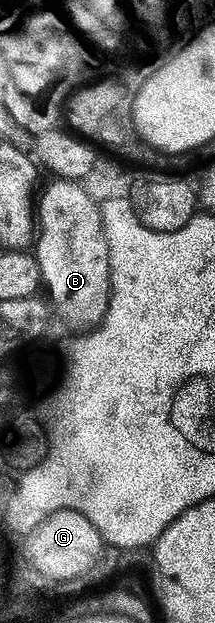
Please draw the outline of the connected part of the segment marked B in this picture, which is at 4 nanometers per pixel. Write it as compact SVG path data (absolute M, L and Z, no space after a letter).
M57 179L50 182L36 198L32 253L38 262L41 283L48 290L46 296L55 319L72 334L86 334L100 324L109 304L108 251L101 230L100 209L81 183Z

